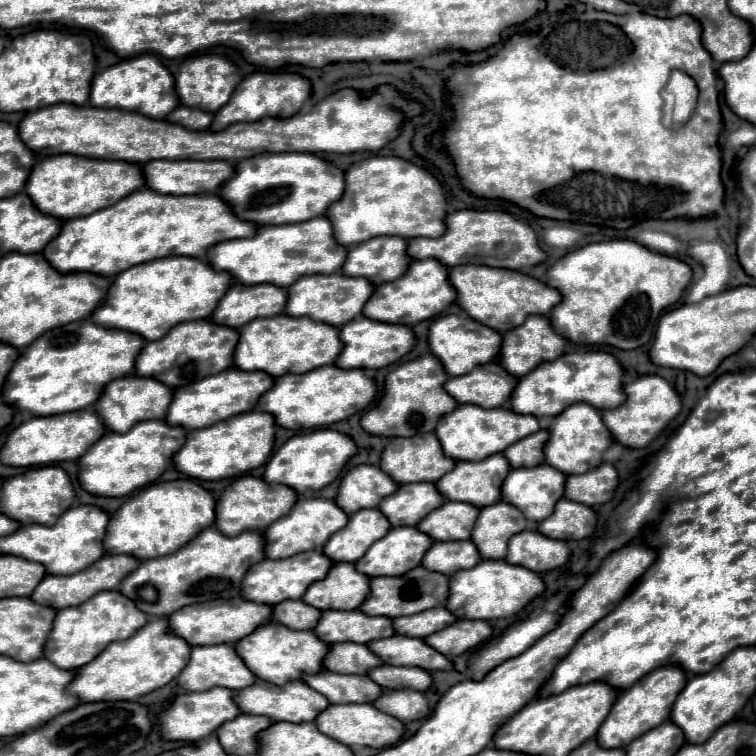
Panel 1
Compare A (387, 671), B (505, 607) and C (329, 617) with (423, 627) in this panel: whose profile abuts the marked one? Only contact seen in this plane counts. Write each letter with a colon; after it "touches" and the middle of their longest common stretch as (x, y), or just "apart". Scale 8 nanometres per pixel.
A: apart
B: touches (451, 612)
C: touches (392, 626)

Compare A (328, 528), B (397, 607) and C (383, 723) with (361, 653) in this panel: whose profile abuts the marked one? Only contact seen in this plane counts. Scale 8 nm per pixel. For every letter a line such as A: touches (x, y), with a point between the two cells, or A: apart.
A: apart
B: apart
C: apart

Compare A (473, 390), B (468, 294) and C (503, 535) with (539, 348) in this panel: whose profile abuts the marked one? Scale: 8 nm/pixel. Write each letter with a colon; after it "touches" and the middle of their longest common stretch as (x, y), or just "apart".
A: touches (505, 369)
B: touches (525, 319)
C: apart

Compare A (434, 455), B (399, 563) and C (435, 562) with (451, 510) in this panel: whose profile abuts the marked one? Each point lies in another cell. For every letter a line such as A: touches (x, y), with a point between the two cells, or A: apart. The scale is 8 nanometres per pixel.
A: apart
B: touches (425, 534)
C: touches (452, 540)

